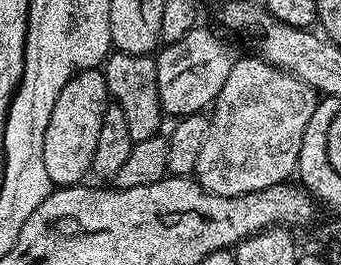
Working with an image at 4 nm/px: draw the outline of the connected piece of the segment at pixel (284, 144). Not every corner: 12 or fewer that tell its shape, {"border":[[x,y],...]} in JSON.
{"border":[[233,62],[194,173],[235,197],[289,182],[317,89]]}

